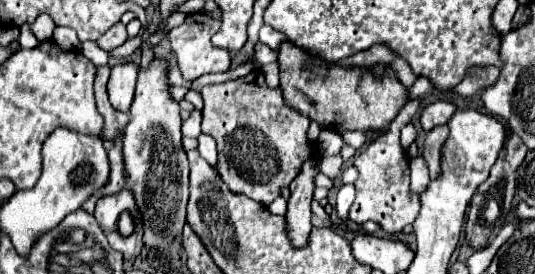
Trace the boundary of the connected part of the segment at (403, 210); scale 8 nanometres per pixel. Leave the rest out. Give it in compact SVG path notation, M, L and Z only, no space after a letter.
M419 98L405 104L405 108L399 112L399 116L389 124L389 130L385 134L377 136L365 150L361 150L353 158L353 166L359 172L357 180L353 182L357 196L355 196L355 202L353 202L351 212L349 212L349 218L353 222L363 224L363 222L371 220L371 222L379 224L381 230L385 230L389 234L397 234L407 224L415 222L415 218L419 214L419 196L413 194L409 188L409 156L399 142L399 130L405 124L409 124L411 116L417 112L411 108L419 108L420 105Z

